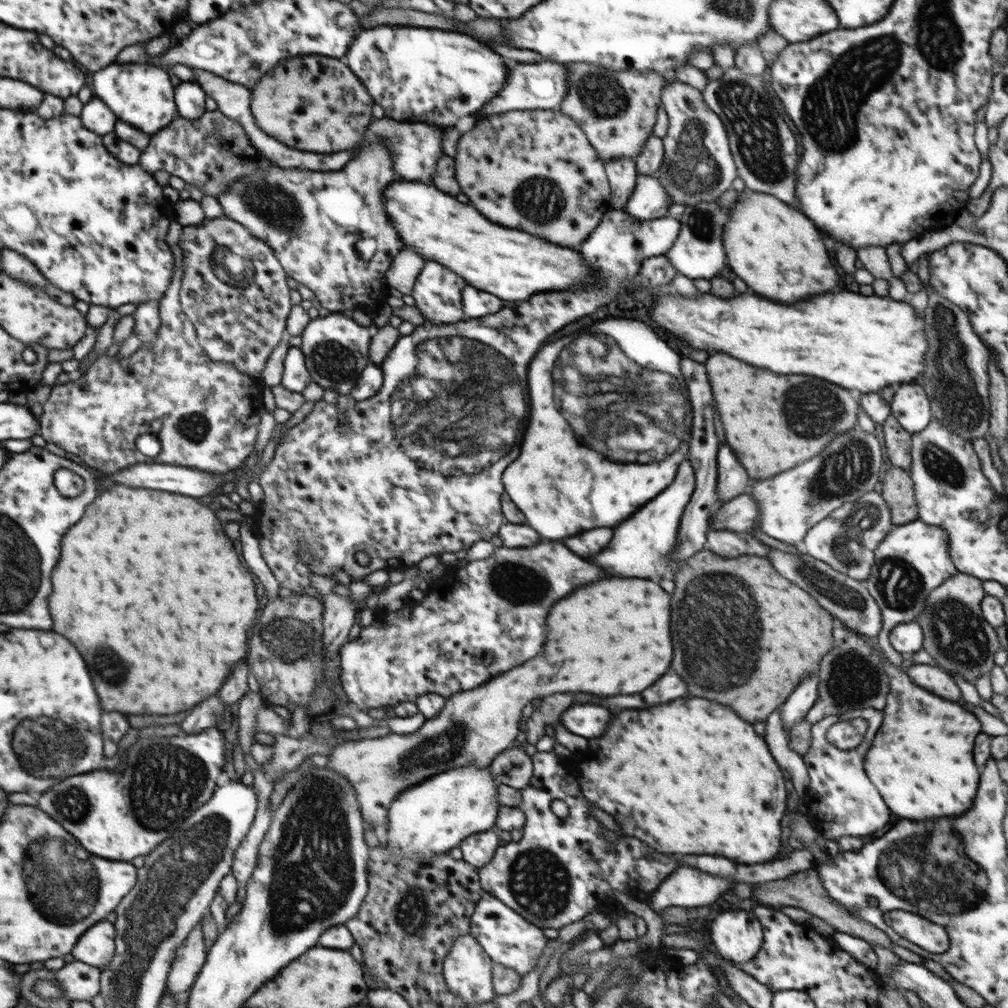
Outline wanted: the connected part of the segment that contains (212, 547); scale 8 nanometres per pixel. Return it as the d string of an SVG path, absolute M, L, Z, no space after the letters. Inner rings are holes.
M110 486L100 494L98 502L86 510L86 518L66 534L66 542L62 542L62 566L58 566L58 574L54 574L54 598L50 598L50 610L54 610L54 632L66 634L70 642L86 654L86 662L90 662L90 670L94 670L94 682L98 682L98 694L102 694L102 706L108 712L130 714L174 714L182 710L192 710L196 704L216 694L230 670L236 662L246 656L248 650L248 628L256 620L258 598L254 592L254 582L248 576L248 570L238 560L232 540L226 538L222 524L214 516L214 512L202 506L196 498L148 490L148 488L128 488L128 486Z

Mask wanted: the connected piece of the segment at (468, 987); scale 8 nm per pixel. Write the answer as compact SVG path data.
M470 934L459 936L443 962L443 975L450 993L462 998L462 1001L466 1001L468 1005L478 1005L478 1003L490 1001L496 996L491 973L493 963L476 938Z

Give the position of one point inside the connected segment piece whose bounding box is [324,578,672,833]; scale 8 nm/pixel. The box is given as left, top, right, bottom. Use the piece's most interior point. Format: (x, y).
(613, 637)

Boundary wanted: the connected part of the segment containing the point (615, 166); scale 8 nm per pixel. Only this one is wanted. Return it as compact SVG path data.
M614 158L603 162L611 188L610 206L614 209L623 209L638 179L636 162L632 158Z

